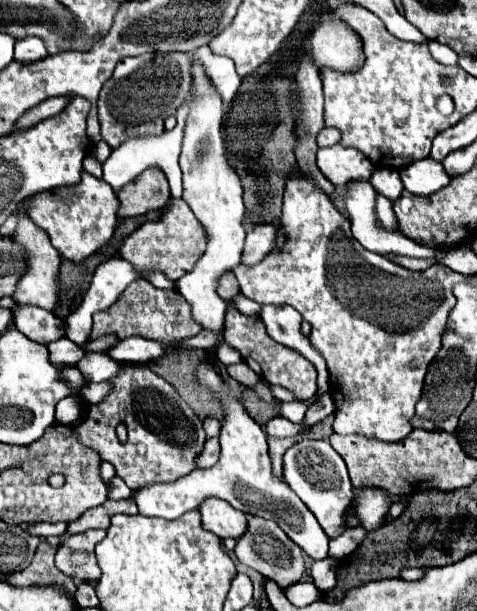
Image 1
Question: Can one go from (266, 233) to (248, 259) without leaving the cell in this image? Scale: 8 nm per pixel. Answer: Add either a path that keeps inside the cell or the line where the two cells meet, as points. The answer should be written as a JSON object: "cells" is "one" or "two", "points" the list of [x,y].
{"cells":"one","points":[[259,246]]}

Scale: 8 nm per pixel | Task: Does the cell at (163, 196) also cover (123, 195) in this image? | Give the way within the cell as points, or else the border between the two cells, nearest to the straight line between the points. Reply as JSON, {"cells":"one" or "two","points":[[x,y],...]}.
{"cells":"one","points":[[143,202]]}

